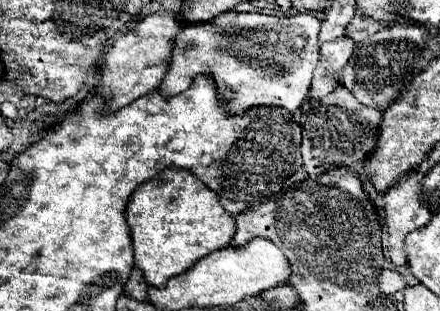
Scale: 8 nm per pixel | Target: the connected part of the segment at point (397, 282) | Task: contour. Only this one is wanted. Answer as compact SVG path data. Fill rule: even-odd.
M385 269L379 277L379 289L385 295L393 295L397 291L403 291L407 287L405 277L397 269Z

